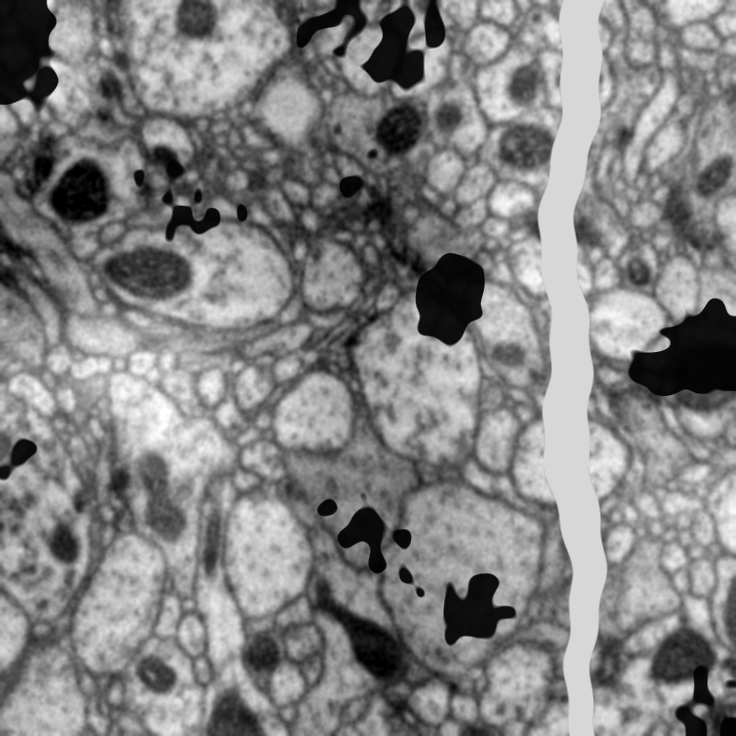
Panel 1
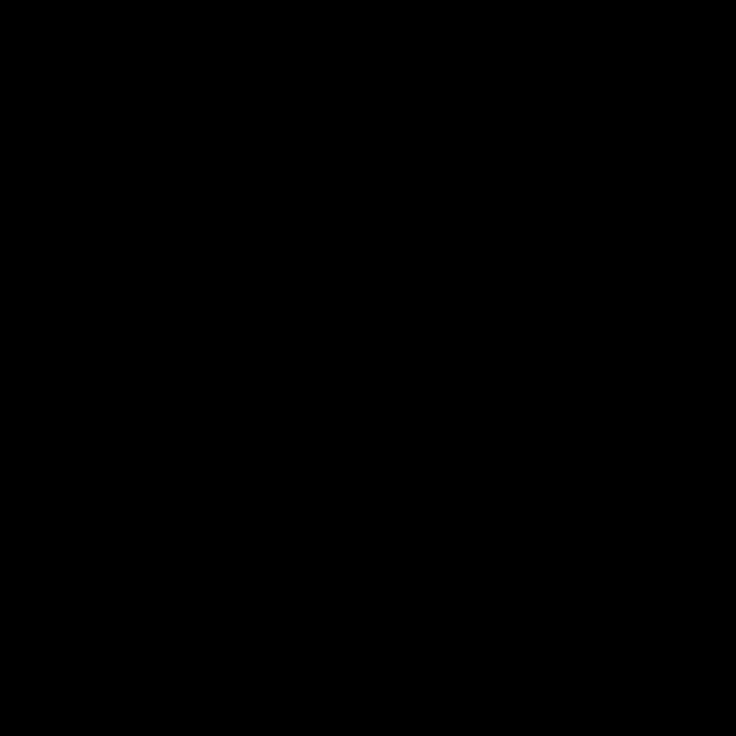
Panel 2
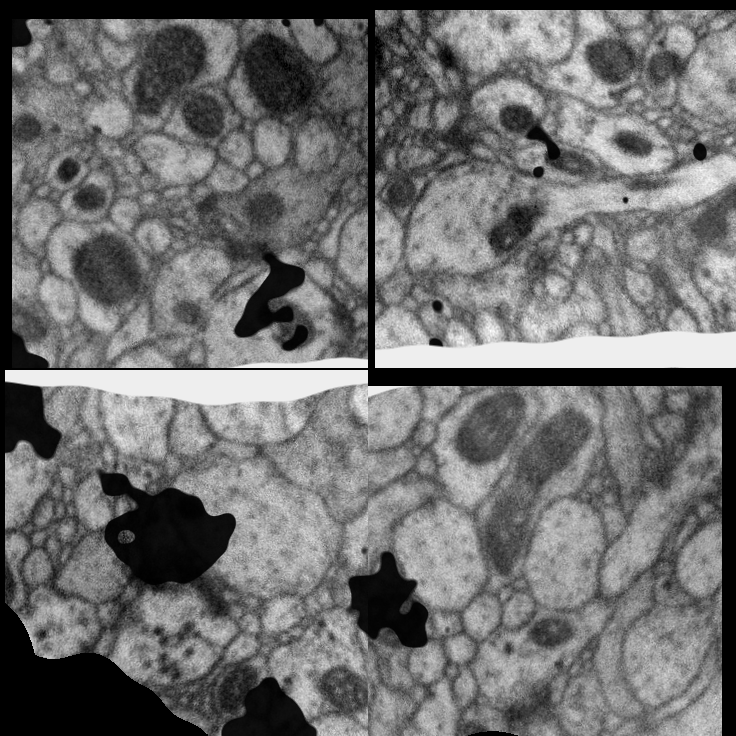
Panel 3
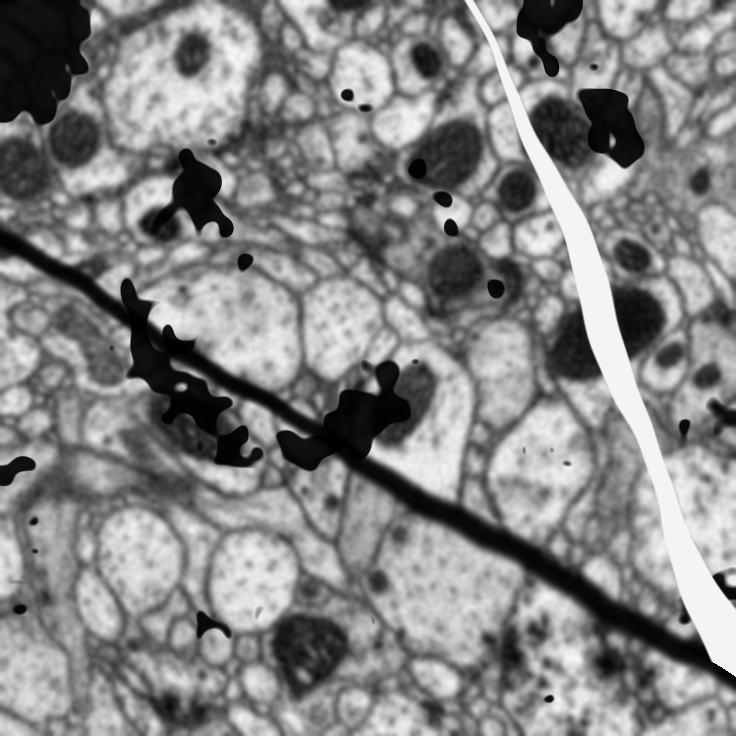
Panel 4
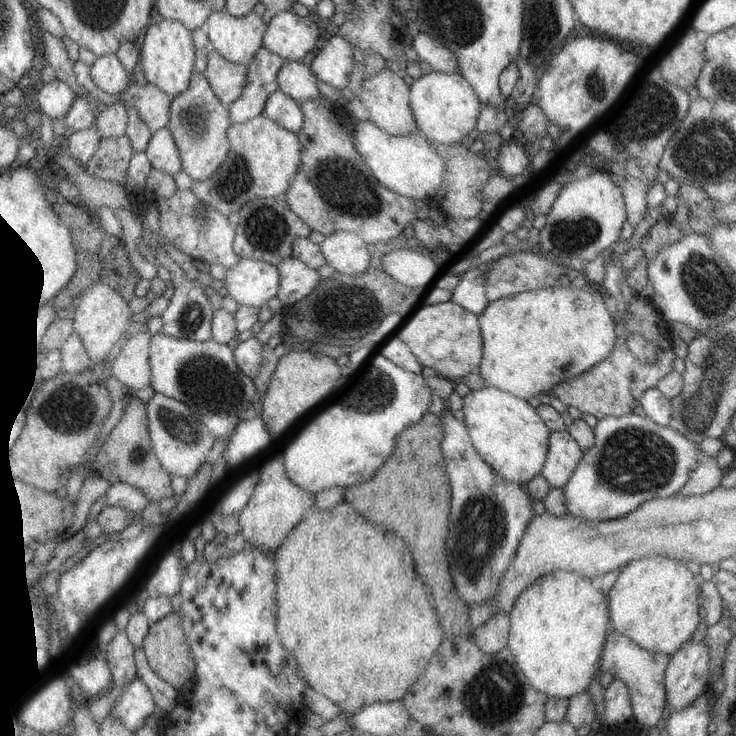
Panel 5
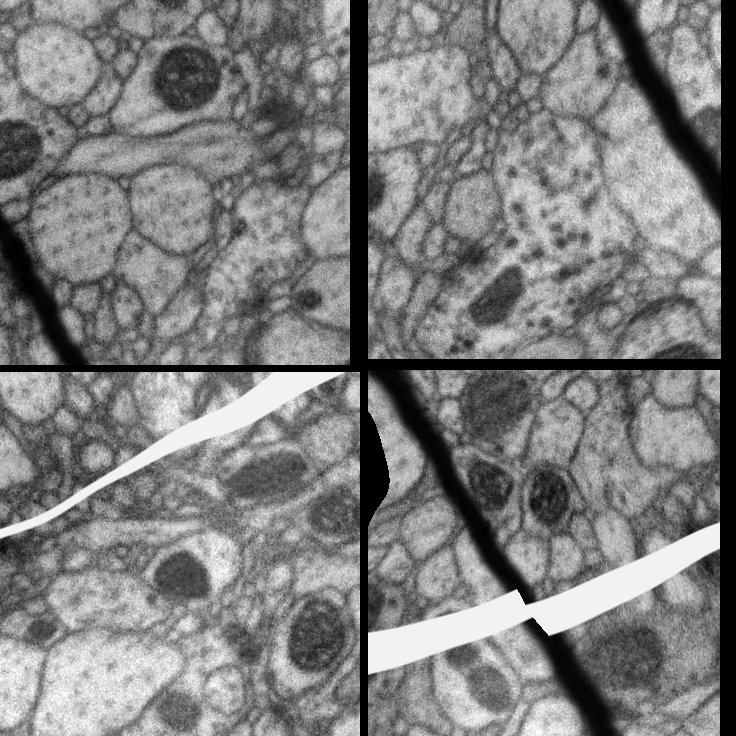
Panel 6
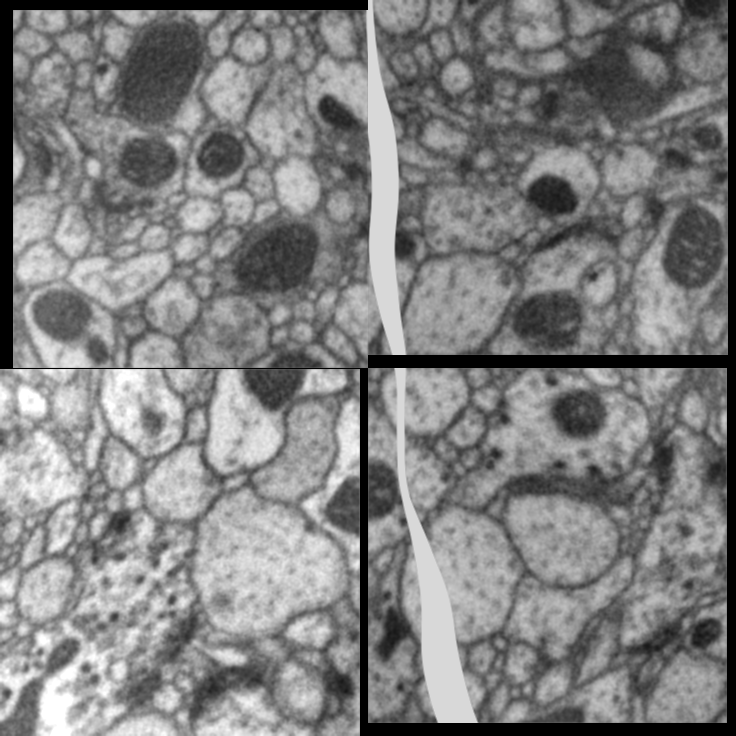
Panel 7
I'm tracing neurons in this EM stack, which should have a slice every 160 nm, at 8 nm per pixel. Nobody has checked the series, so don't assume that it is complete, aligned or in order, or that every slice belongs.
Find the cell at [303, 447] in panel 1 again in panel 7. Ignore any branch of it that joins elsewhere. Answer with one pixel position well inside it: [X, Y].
[424, 399]

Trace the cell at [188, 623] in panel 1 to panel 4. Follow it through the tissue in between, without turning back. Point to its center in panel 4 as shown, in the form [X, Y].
[216, 643]

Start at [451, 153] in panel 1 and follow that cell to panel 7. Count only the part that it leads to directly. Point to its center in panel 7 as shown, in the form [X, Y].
[298, 187]

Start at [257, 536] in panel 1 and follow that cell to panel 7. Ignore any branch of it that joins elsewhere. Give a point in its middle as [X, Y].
[466, 567]

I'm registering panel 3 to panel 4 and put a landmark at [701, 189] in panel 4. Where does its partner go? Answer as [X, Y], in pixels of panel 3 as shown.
[26, 137]

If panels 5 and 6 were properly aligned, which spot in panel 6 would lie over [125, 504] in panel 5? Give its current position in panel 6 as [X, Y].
[402, 14]

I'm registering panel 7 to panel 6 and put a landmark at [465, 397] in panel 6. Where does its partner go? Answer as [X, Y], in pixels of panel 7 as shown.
[120, 62]

